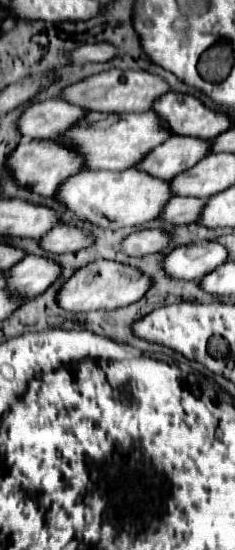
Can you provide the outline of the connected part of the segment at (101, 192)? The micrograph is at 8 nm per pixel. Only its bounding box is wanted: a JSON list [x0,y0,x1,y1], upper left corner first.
[55,169,171,229]

